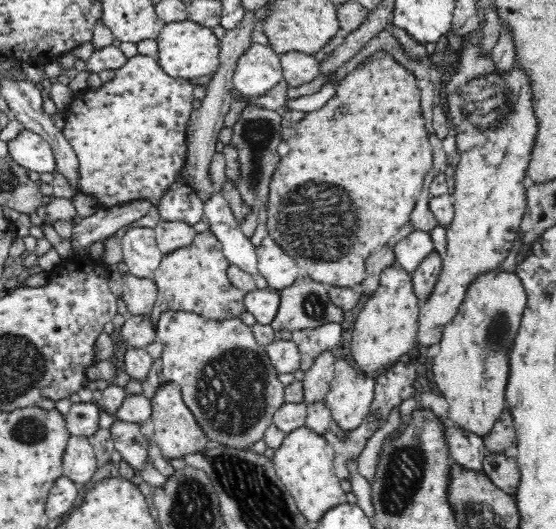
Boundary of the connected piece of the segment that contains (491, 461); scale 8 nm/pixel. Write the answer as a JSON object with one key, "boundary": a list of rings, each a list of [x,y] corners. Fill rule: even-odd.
{"boundary":[[[491,452],[485,455],[482,464],[487,477],[498,488],[508,494],[515,493],[520,477],[515,458],[505,456],[503,452]]]}

